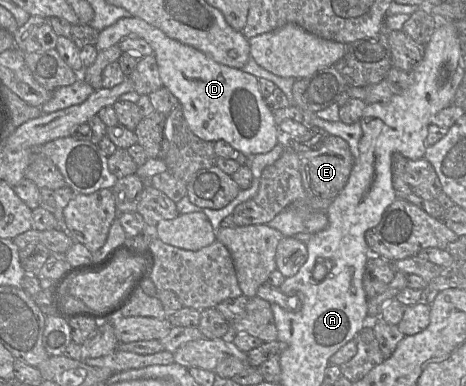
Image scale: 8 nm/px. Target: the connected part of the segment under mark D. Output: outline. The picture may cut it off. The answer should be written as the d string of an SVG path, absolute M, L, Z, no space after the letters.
M133 16L121 18L100 31L95 46L99 52L129 36L142 38L152 47L163 86L178 99L189 128L200 139L211 142L223 140L247 157L268 153L280 142L279 127L260 92L259 78L220 64Z

